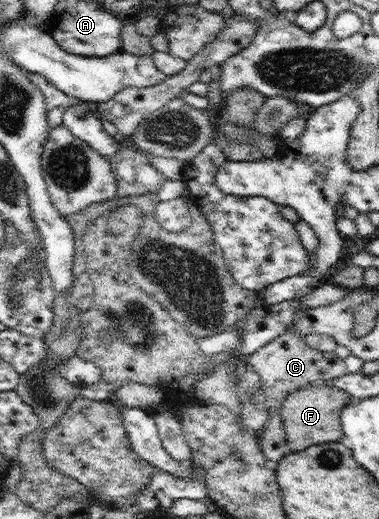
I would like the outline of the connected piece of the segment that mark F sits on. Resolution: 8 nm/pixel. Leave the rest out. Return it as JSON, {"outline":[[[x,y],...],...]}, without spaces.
{"outline":[[[313,384],[300,388],[287,396],[281,407],[281,416],[284,422],[286,441],[292,451],[302,451],[310,445],[341,441],[344,437],[340,414],[349,402],[350,395],[343,389],[328,384]]]}

